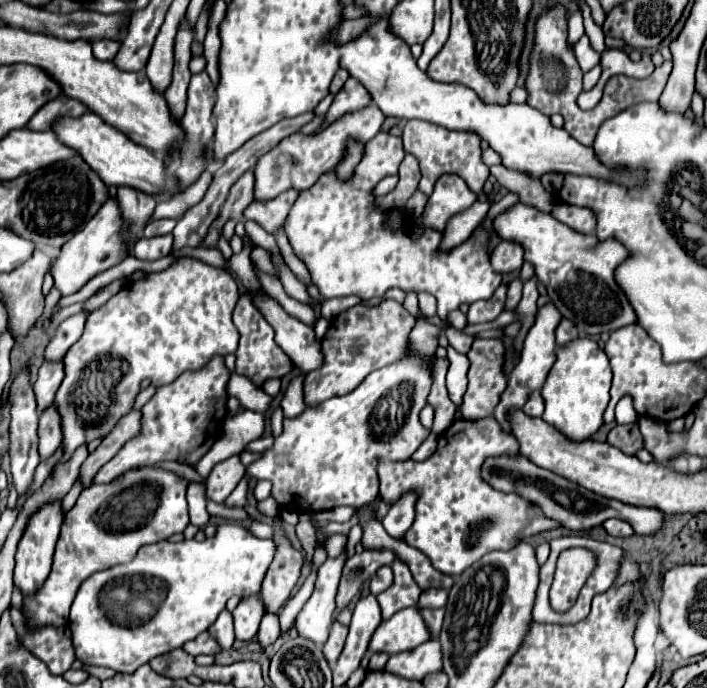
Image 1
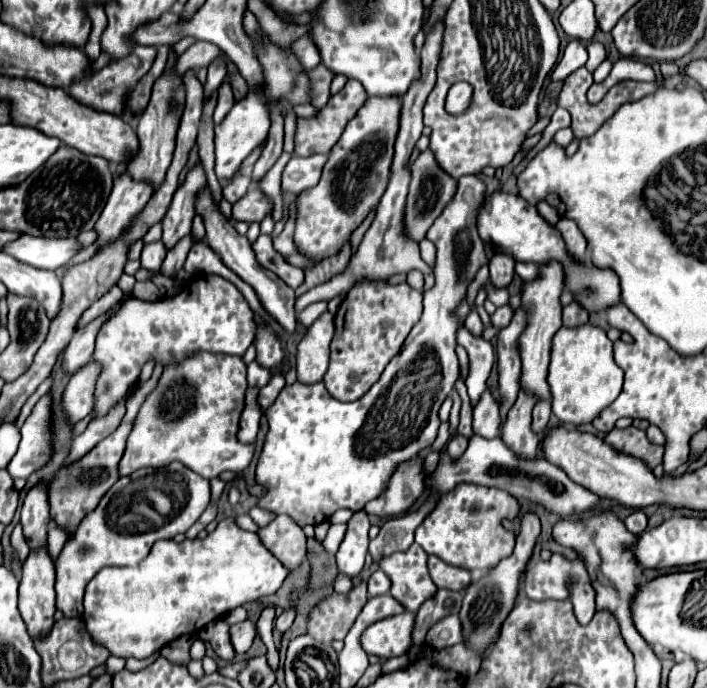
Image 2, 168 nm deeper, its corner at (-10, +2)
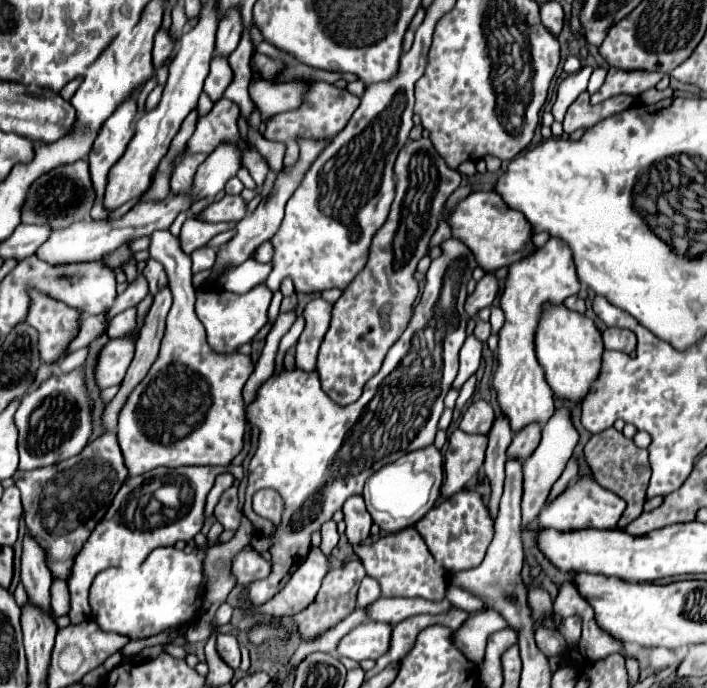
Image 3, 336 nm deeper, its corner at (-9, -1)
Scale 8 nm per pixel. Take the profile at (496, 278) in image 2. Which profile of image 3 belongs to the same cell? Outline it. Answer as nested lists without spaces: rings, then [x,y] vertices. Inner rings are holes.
[[[487,272],[483,280],[477,282],[477,288],[471,296],[467,296],[465,300],[465,312],[467,312],[467,318],[475,318],[477,312],[485,306],[491,306],[491,302],[497,298],[497,292],[499,292],[499,284],[497,284],[497,278]]]

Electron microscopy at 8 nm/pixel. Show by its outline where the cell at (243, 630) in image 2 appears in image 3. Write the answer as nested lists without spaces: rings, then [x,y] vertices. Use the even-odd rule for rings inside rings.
[[[219,634],[217,636],[217,652],[223,658],[223,662],[227,666],[231,666],[233,670],[239,668],[241,662],[241,652],[239,652],[239,644],[235,640],[235,636],[231,634]]]

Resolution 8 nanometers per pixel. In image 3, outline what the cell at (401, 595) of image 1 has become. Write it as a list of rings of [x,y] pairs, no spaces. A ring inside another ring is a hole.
[[[405,528],[393,536],[383,536],[371,544],[357,544],[353,552],[365,566],[367,576],[375,578],[381,586],[381,594],[387,597],[422,597],[441,601],[447,592],[447,570],[429,554],[425,540],[415,528]]]

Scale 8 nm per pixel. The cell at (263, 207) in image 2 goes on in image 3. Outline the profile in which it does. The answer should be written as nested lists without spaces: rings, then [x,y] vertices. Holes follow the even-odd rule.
[[[225,194],[219,202],[209,202],[205,212],[201,212],[201,222],[239,222],[245,218],[245,202],[241,196]]]

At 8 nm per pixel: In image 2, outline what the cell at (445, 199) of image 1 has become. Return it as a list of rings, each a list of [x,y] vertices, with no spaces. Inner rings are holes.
[[[476,175],[458,179],[456,193],[450,199],[448,207],[444,207],[442,215],[434,221],[434,225],[428,231],[428,239],[436,245],[438,257],[436,257],[436,285],[432,293],[424,291],[424,313],[422,319],[416,323],[416,327],[406,337],[400,353],[388,363],[380,379],[370,387],[366,395],[358,399],[358,405],[354,403],[342,403],[326,391],[324,383],[316,385],[302,385],[294,383],[290,387],[284,387],[274,401],[274,405],[266,411],[270,431],[266,435],[266,443],[258,461],[256,469],[256,481],[268,487],[268,493],[260,499],[260,507],[274,511],[274,513],[290,513],[288,509],[294,509],[294,521],[298,525],[318,525],[322,521],[328,521],[336,509],[352,509],[360,511],[370,499],[376,499],[386,491],[386,481],[390,481],[390,471],[398,467],[398,463],[408,461],[424,447],[432,445],[436,439],[440,419],[438,409],[452,391],[456,379],[458,379],[458,357],[456,357],[456,329],[458,323],[452,315],[456,309],[456,303],[462,301],[464,293],[467,293],[468,283],[474,279],[479,268],[488,264],[489,260],[485,253],[484,243],[476,229],[476,217],[482,209],[482,201],[486,201],[486,183],[478,179]]]

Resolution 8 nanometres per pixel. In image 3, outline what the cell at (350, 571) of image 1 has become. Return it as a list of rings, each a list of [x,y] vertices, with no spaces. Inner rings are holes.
[[[455,430],[449,436],[445,452],[445,482],[441,486],[441,496],[453,496],[461,492],[471,478],[477,478],[487,448],[485,434],[467,434]]]

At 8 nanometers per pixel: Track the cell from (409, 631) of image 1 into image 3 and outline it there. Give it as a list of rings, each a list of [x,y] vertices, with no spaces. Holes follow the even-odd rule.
[[[365,622],[353,628],[341,642],[337,644],[335,656],[337,658],[351,658],[351,660],[377,660],[381,654],[389,650],[391,626],[383,622]]]

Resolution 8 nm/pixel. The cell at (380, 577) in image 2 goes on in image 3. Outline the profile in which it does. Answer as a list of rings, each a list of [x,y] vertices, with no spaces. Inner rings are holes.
[[[363,578],[359,592],[357,592],[357,606],[365,608],[365,606],[369,606],[369,602],[375,602],[379,596],[381,596],[379,584],[373,578]]]

